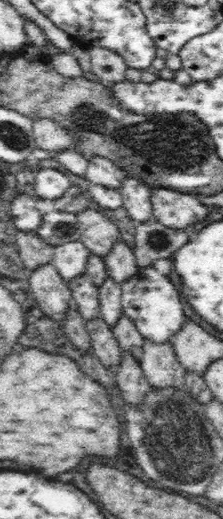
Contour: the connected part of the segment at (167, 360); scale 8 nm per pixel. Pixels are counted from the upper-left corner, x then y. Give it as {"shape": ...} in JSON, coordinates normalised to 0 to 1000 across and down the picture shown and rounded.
{"shape":[[[650,653],[619,696],[682,750],[812,748],[839,738],[843,717],[798,697],[767,655],[700,663]]]}

